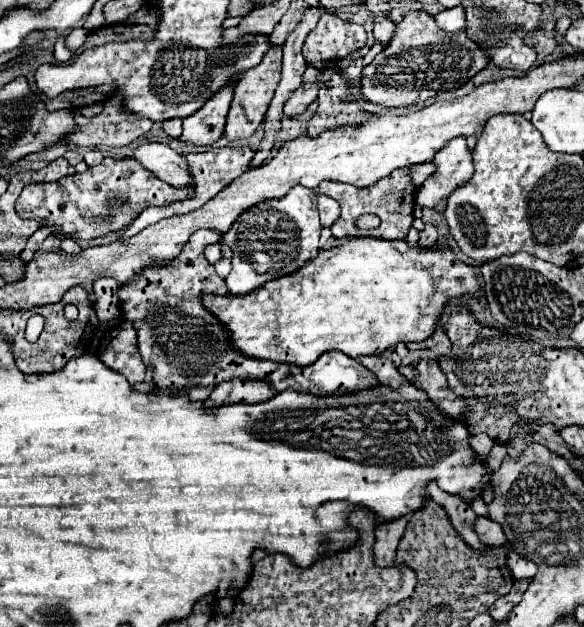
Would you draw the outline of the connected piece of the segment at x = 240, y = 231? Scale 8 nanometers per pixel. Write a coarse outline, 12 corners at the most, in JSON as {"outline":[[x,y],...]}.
{"outline":[[301,185],[223,235],[229,293],[247,295],[319,253],[317,195]]}

